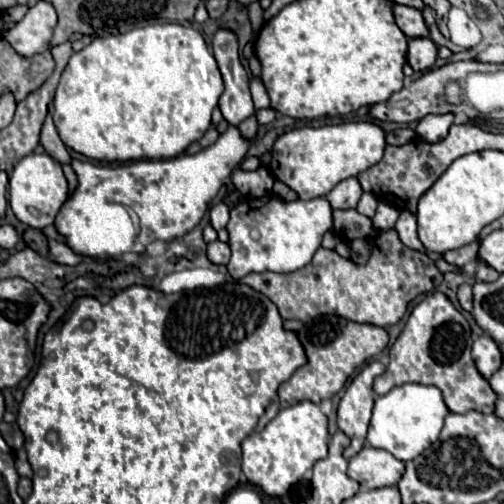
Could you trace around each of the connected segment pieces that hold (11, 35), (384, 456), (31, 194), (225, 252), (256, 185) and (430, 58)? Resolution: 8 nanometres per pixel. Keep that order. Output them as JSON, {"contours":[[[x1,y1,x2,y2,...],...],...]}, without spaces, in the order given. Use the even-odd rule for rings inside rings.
{"contours":[[[38,1,28,9,22,21,14,23,4,31,4,39,24,57,32,57,48,47,58,15,52,3]],[[364,445,364,449,350,459,348,475,366,489,396,485,404,475,404,463,384,449]],[[30,153,28,157,16,163,14,173,10,175,10,205,14,215,22,223,34,229,44,229,52,225,66,199,68,199,68,181,64,177,62,165,48,153]],[[222,241,208,243,208,259,218,265,226,265,230,261,230,245]],[[236,167,230,175,230,181,244,197,264,197,264,195,272,193,272,185,274,185,272,175,264,167,258,171,252,171,252,173]],[[430,37,408,39,408,63,414,71,428,71,438,57,438,47]]]}

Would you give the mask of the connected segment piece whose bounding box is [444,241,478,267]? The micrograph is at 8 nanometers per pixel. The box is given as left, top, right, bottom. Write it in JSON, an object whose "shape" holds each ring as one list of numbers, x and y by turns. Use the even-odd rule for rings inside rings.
{"shape":[[470,243,466,247,460,247,460,249,454,249,454,251,446,251,444,253,444,259,452,265,458,265,458,267,464,267,466,263,474,261,478,255,478,243]]}

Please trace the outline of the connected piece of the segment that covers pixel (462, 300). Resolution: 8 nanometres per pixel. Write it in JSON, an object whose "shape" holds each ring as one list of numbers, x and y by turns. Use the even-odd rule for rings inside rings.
{"shape":[[462,283,458,287,458,303,464,311,470,311,472,309,472,287,468,283]]}

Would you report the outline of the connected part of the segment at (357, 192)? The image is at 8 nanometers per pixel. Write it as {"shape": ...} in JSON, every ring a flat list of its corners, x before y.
{"shape":[[350,177,350,179,344,179,340,181,328,195,328,203,334,207,334,209,356,209,358,201,360,201,360,195,362,195,362,187,358,183,356,177]]}

